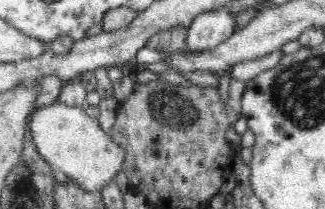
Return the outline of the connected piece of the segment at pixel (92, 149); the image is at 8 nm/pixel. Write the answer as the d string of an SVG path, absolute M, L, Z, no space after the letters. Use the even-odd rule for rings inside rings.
M61 100L42 106L31 116L30 132L41 158L85 192L101 192L109 181L115 180L127 158L124 147L113 142L110 134L101 129L99 121L85 112L85 107L68 105Z

